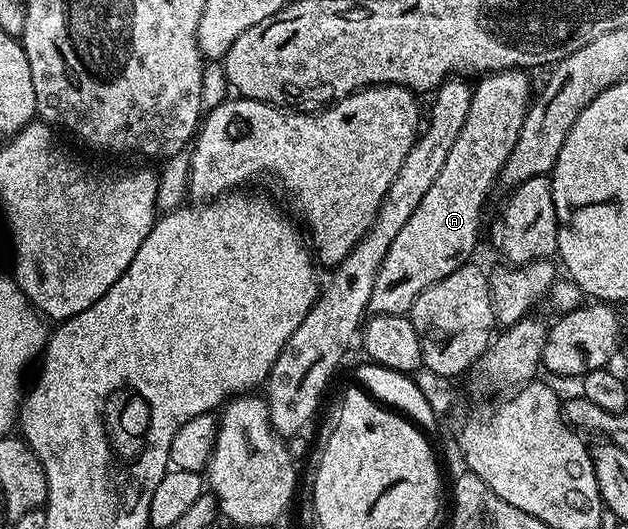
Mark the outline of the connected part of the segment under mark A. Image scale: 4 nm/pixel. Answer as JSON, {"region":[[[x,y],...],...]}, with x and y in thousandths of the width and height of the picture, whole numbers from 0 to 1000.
{"region":[[[801,130],[761,147],[750,180],[740,240],[728,255],[709,316],[689,338],[689,353],[677,361],[677,376],[664,384],[664,399],[651,406],[651,422],[639,429],[632,452],[619,467],[591,560],[592,594],[646,594],[654,575],[689,535],[709,527],[721,512],[752,491],[750,476],[763,456],[763,423],[782,355],[790,355],[795,325],[817,285],[833,246],[836,217],[849,189],[846,153],[831,130]]]}

